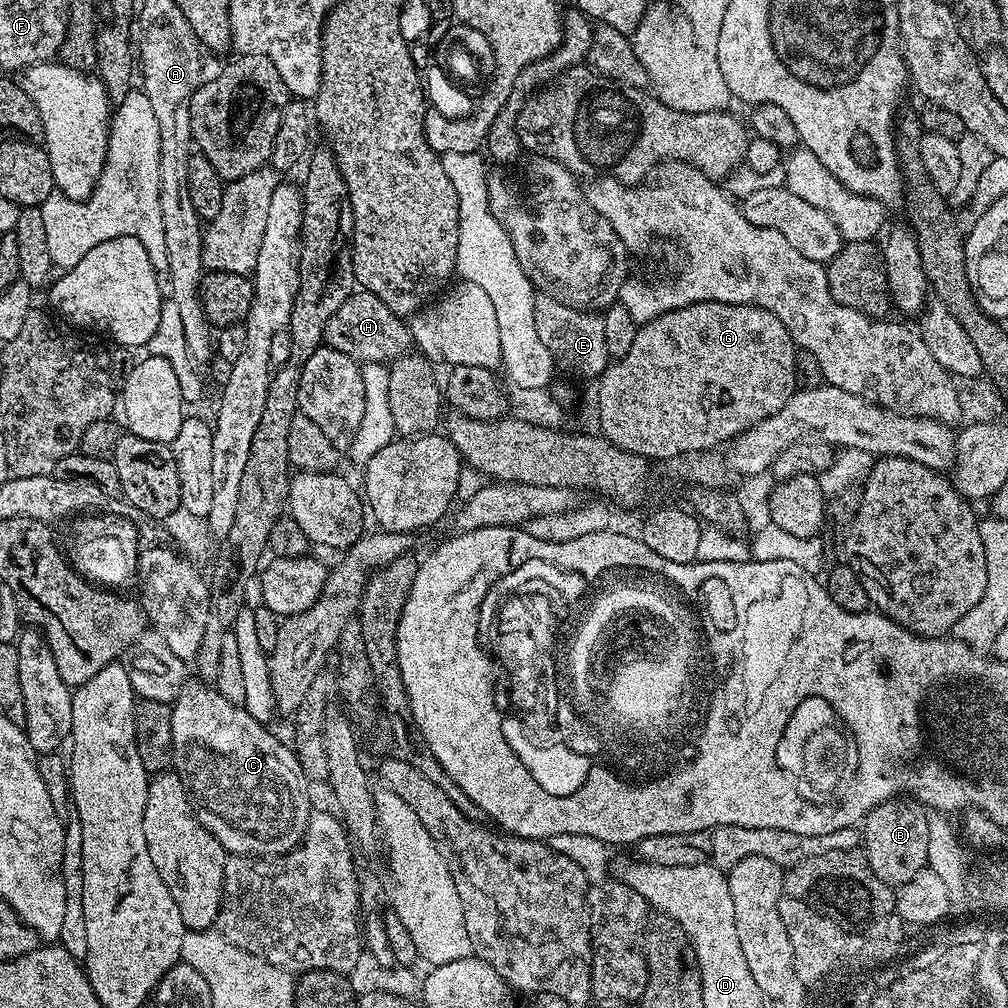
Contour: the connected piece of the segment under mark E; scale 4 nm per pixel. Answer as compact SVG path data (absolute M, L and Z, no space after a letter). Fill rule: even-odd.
M543 294L537 295L534 302L534 326L538 329L538 339L546 350L550 350L553 365L572 376L599 378L608 367L610 357L606 350L606 334L602 330L603 321L603 315L595 311L571 308Z

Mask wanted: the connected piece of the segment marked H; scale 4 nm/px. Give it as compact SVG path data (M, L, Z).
M353 290L350 298L346 298L346 302L342 302L334 314L330 314L330 322L326 322L324 331L324 344L361 365L388 366L399 356L409 355L414 343L409 325L401 317L395 316L373 292Z

